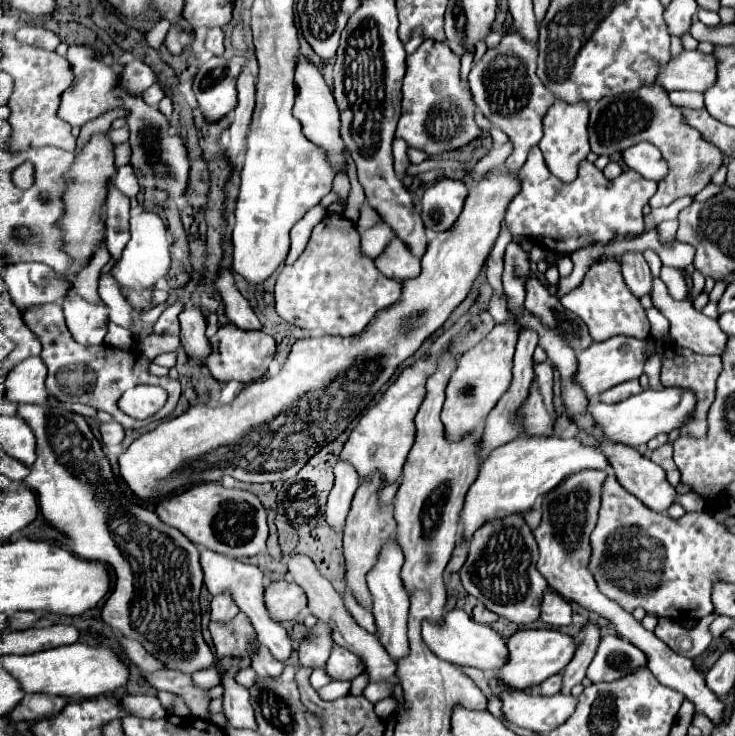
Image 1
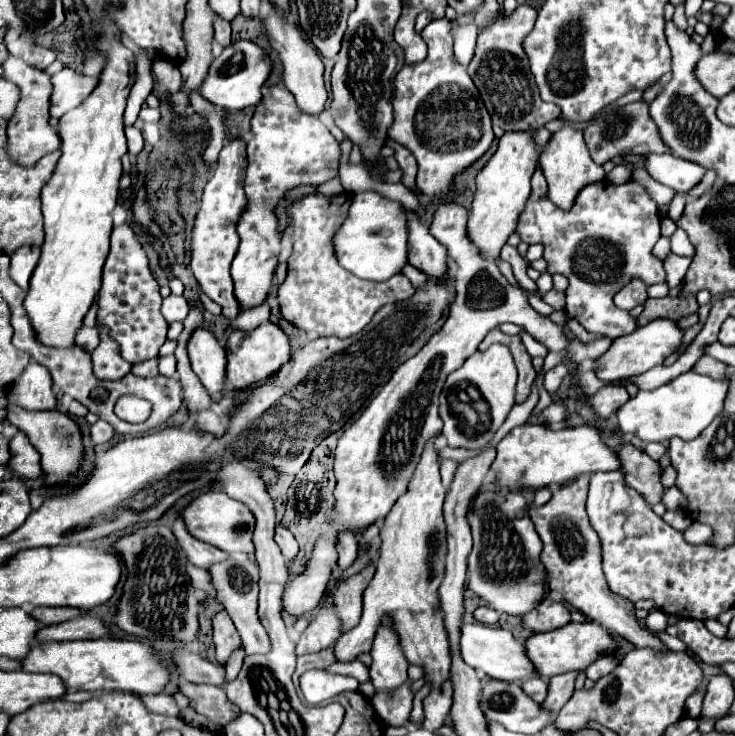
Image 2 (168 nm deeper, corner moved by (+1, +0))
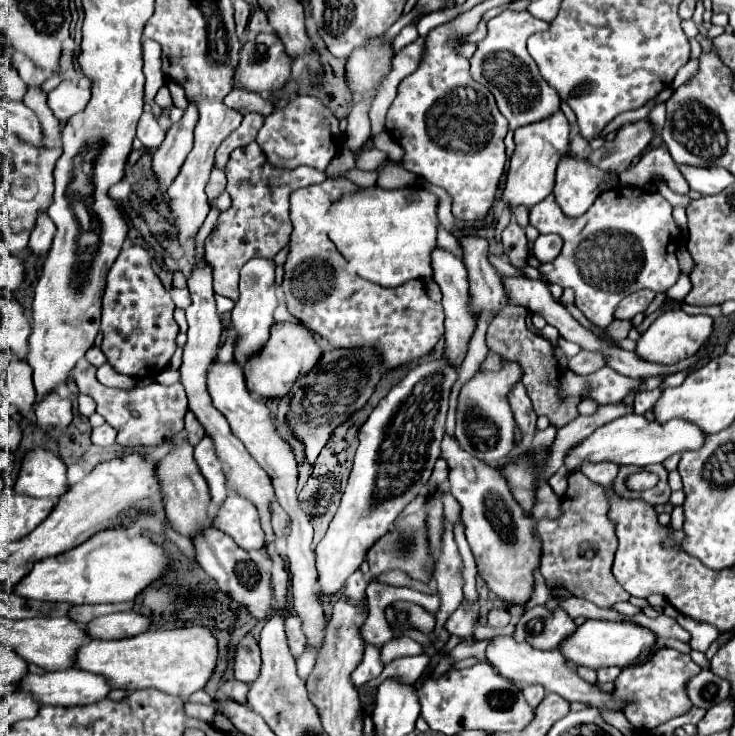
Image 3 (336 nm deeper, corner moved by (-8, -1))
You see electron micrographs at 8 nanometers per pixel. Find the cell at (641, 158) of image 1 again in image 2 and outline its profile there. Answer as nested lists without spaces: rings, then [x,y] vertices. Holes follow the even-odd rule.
[[[649,154],[645,160],[647,172],[661,184],[673,188],[675,192],[689,192],[691,188],[695,188],[701,178],[705,176],[705,168],[695,164],[695,162],[687,162],[679,156],[673,154]]]

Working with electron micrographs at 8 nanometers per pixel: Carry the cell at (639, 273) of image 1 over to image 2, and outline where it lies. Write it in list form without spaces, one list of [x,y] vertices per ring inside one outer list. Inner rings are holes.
[[[631,280],[615,294],[615,306],[621,310],[631,310],[647,300],[647,286],[641,280]]]

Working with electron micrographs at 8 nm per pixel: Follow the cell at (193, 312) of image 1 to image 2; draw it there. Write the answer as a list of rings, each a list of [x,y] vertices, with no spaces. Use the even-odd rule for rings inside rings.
[[[199,328],[199,332],[193,332],[187,350],[193,372],[205,386],[207,394],[215,404],[221,402],[225,388],[225,366],[227,366],[225,346],[217,342],[217,338],[211,334],[209,328]]]

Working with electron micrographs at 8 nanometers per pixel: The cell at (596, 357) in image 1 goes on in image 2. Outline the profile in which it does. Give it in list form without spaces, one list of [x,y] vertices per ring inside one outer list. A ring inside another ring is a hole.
[[[655,318],[647,326],[641,326],[635,332],[617,338],[613,342],[613,346],[601,358],[595,360],[597,376],[601,380],[619,380],[619,378],[629,378],[629,376],[643,374],[643,372],[647,372],[647,370],[663,364],[663,360],[667,356],[671,356],[673,352],[677,352],[679,346],[681,346],[681,342],[683,342],[683,334],[685,332],[677,326],[675,320]]]

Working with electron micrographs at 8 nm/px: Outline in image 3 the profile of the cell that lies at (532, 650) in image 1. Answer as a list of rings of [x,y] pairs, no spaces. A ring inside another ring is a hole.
[[[588,619],[584,625],[572,633],[572,637],[566,637],[560,643],[560,651],[564,653],[564,659],[576,667],[590,667],[590,669],[602,669],[602,667],[626,667],[632,663],[642,663],[652,647],[656,643],[656,635],[640,625],[632,623],[612,623],[612,621],[598,621]]]

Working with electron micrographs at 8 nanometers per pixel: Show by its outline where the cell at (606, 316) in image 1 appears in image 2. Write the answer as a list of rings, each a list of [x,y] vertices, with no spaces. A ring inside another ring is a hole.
[[[539,168],[535,172],[531,184],[533,184],[533,192],[531,192],[527,208],[523,210],[523,216],[517,224],[517,232],[523,242],[545,244],[543,258],[547,262],[547,272],[563,274],[569,280],[569,288],[565,292],[567,294],[565,312],[571,318],[575,318],[581,326],[585,326],[585,330],[599,332],[607,338],[619,338],[619,336],[635,330],[637,328],[635,318],[629,316],[629,312],[619,310],[613,304],[613,296],[625,284],[629,284],[633,278],[643,280],[647,286],[665,282],[663,262],[653,254],[653,246],[661,238],[661,230],[659,230],[661,214],[659,214],[659,208],[655,208],[655,202],[647,196],[645,188],[641,188],[633,180],[627,184],[621,184],[621,186],[615,186],[605,180],[605,182],[589,184],[587,188],[583,188],[583,192],[579,192],[577,200],[575,200],[575,206],[569,212],[565,212],[547,198],[547,182],[543,180],[543,172],[539,172]]]

